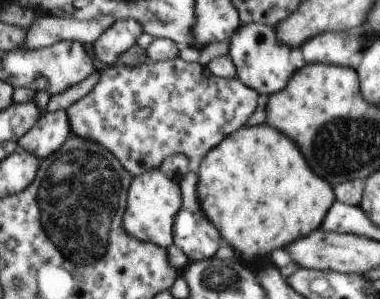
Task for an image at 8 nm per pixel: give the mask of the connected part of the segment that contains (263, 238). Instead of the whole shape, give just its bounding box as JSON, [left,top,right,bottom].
[196,124,335,266]

